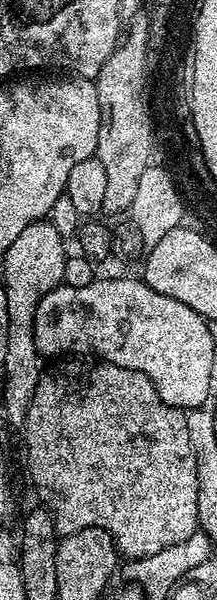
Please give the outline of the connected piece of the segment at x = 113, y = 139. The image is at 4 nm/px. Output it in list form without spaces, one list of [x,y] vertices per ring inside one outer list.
[[[138,22],[137,27],[128,27],[124,41],[119,42],[108,57],[108,61],[104,61],[96,77],[100,109],[106,114],[98,134],[96,152],[96,158],[104,165],[104,173],[108,173],[108,186],[104,193],[102,211],[105,214],[116,215],[115,217],[129,212],[127,203],[133,203],[136,197],[136,189],[140,184],[139,176],[145,168],[146,157],[150,150],[145,43],[146,31],[143,22]]]

